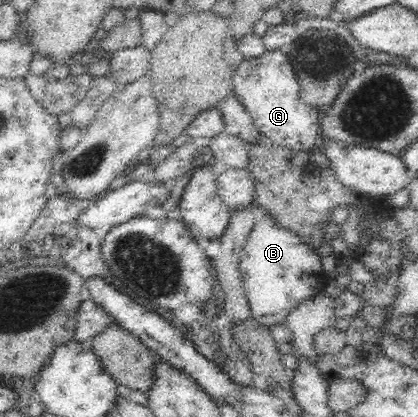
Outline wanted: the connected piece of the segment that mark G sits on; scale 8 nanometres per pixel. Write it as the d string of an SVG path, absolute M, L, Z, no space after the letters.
M285 49L265 51L260 57L241 58L233 65L232 73L232 91L266 142L290 151L313 150L321 129L321 110L300 101L301 85Z

